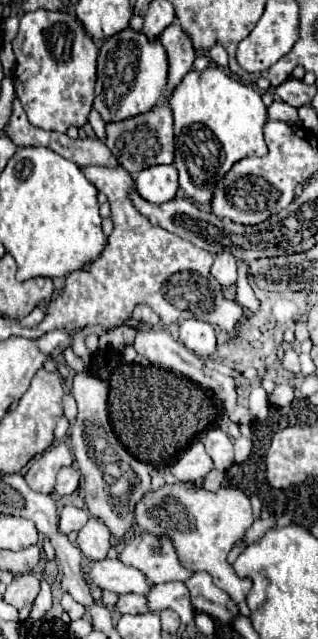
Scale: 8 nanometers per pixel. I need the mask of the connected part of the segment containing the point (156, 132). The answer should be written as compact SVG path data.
M157 104L151 112L133 116L131 120L121 120L115 124L107 124L107 142L109 150L117 156L119 164L135 174L143 168L157 164L173 164L175 140L173 140L173 112L167 104Z

